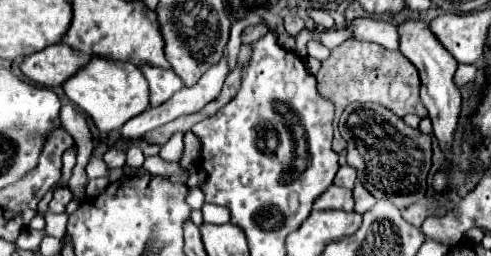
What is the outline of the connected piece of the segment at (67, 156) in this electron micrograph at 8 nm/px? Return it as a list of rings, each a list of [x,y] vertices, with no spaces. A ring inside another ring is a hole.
[[[73,145],[69,149],[67,149],[63,156],[62,156],[62,168],[61,168],[61,178],[59,180],[59,186],[61,187],[67,187],[69,178],[72,174],[72,169],[76,164],[76,155],[77,155],[77,146]]]

